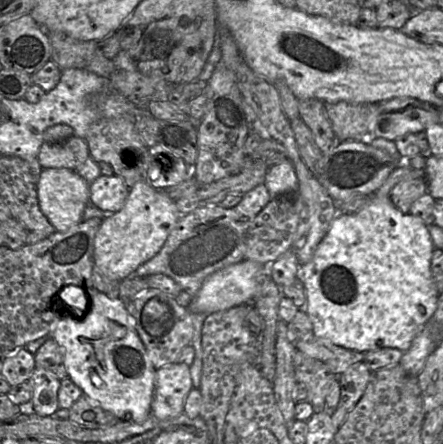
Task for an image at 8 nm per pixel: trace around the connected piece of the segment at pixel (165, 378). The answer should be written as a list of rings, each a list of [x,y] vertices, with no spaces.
[[[174,362],[156,369],[151,414],[167,420],[184,413],[184,402],[192,388],[190,366]]]

